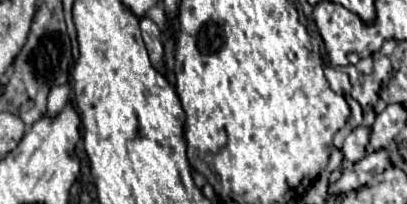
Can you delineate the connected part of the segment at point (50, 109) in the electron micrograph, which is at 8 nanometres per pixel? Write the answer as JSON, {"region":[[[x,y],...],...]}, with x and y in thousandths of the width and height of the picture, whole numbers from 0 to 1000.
{"region":[[[150,412],[150,422],[130,422],[125,461],[120,461],[120,500],[115,500],[115,559],[140,559],[140,539],[150,539],[150,520],[160,520],[165,480],[174,461],[174,412]]]}

